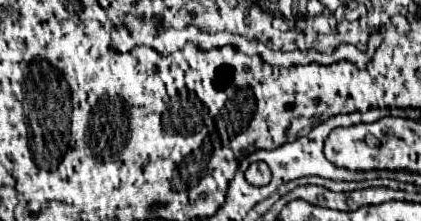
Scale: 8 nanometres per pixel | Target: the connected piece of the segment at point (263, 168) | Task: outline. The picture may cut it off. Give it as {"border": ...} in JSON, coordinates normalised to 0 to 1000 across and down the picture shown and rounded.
{"border":[[[610,729],[610,738],[591,747],[591,765],[582,774],[582,810],[591,819],[591,837],[620,846],[620,837],[634,837],[639,828],[644,774],[639,774],[639,756],[625,729]]]}

